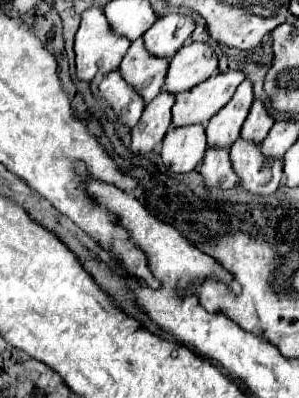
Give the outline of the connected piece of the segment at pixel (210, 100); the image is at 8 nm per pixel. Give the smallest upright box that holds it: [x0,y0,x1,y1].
[173,71,245,127]

